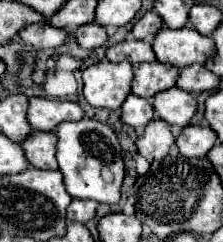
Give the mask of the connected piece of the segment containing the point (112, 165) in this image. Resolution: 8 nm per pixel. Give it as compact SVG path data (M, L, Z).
M89 117L81 121L65 121L57 127L57 161L65 177L67 193L75 199L93 199L105 205L115 205L121 199L121 185L125 177L123 151L111 127Z

